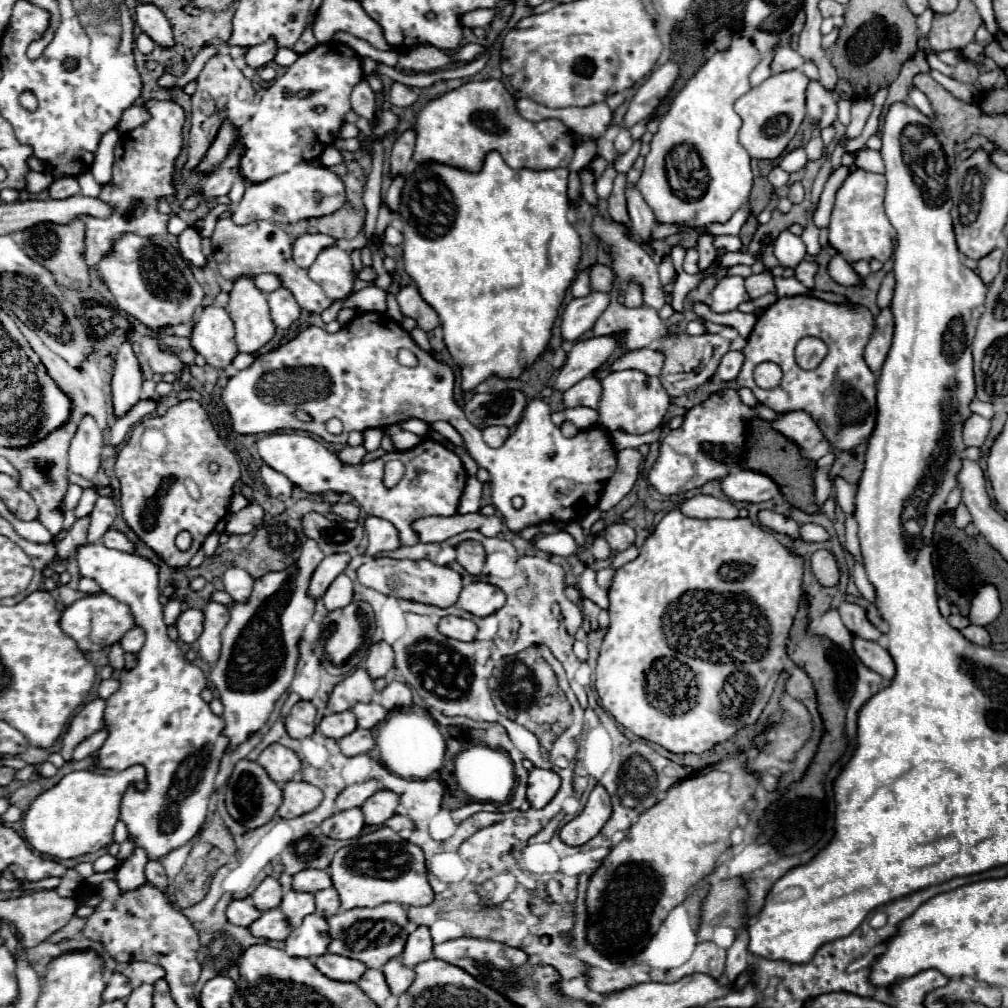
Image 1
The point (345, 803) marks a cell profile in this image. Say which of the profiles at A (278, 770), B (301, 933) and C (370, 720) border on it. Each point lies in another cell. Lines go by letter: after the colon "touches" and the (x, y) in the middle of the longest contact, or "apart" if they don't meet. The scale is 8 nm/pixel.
A: apart
B: apart
C: apart

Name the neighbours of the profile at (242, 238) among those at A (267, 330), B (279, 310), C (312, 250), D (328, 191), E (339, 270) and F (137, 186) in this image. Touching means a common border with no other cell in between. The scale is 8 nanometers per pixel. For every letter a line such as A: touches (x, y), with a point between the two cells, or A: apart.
A: touches (241, 277)
B: touches (292, 295)
C: touches (293, 259)
D: touches (253, 221)
E: touches (318, 285)
F: apart

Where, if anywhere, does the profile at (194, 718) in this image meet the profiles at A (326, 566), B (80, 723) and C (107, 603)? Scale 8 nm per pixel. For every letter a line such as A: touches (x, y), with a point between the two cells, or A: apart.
A: apart
B: touches (102, 713)
C: touches (123, 604)

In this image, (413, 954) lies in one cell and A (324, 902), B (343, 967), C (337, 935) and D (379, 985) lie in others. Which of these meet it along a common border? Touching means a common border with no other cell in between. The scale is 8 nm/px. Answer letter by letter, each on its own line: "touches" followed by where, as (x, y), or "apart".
A: apart
B: apart
C: touches (405, 942)
D: apart

